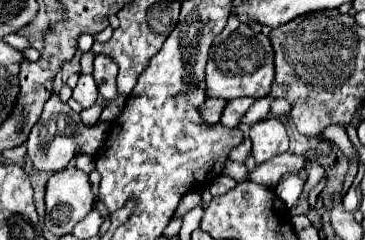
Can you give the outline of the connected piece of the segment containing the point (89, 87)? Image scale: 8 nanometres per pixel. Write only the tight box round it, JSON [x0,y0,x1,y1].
[72,76,98,108]

